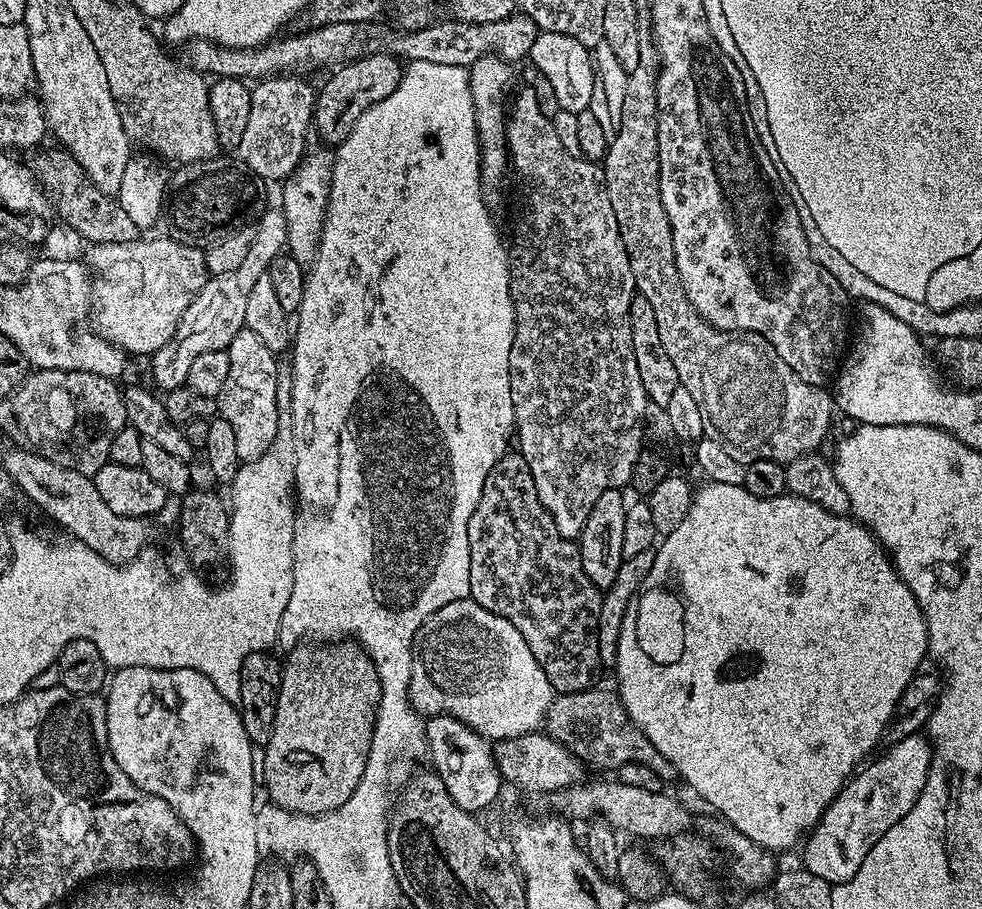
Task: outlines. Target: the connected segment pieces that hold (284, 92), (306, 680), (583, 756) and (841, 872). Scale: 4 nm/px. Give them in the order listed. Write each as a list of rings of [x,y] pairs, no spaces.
[[[285,75],[259,81],[252,89],[248,125],[236,149],[244,162],[265,183],[285,181],[296,171],[306,152],[306,136],[315,113],[315,89],[303,77]]]
[[[345,638],[339,642],[328,642],[323,646],[317,646],[312,642],[301,642],[287,653],[288,661],[283,661],[280,669],[280,689],[278,690],[278,706],[274,714],[274,730],[270,734],[270,742],[263,745],[264,752],[264,772],[262,768],[262,788],[268,791],[268,796],[273,805],[277,808],[284,808],[289,814],[298,816],[322,816],[325,813],[333,812],[336,808],[341,808],[354,794],[362,774],[366,770],[368,761],[368,751],[372,745],[372,731],[376,725],[376,708],[380,704],[380,679],[376,673],[376,667],[367,652],[359,644],[351,639]]]
[[[600,686],[587,688],[584,692],[565,692],[557,695],[548,708],[546,717],[546,732],[557,740],[566,750],[576,755],[589,769],[612,768],[618,770],[627,764],[650,766],[658,778],[666,782],[677,779],[670,758],[663,756],[638,730],[638,726],[626,714],[624,704],[615,691],[603,692]]]
[[[927,735],[907,736],[896,744],[887,745],[884,751],[877,760],[869,759],[849,779],[815,828],[807,833],[803,867],[810,874],[818,874],[818,878],[826,878],[833,886],[844,884],[858,874],[858,866],[862,866],[866,854],[874,850],[874,842],[878,842],[902,814],[910,811],[910,806],[918,802],[918,794],[922,794],[922,786],[926,786],[932,761],[932,745]]]

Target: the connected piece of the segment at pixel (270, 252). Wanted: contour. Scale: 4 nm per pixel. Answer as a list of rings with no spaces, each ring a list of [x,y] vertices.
[[[276,206],[270,208],[261,211],[255,221],[253,241],[243,263],[229,273],[213,275],[206,281],[200,293],[194,298],[194,302],[186,306],[186,314],[182,314],[175,334],[150,357],[152,380],[160,387],[161,393],[185,387],[188,383],[190,365],[201,354],[225,351],[230,346],[230,342],[234,342],[234,334],[244,329],[250,289],[258,283],[258,278],[265,276],[272,259],[285,251],[288,242],[283,211]]]

